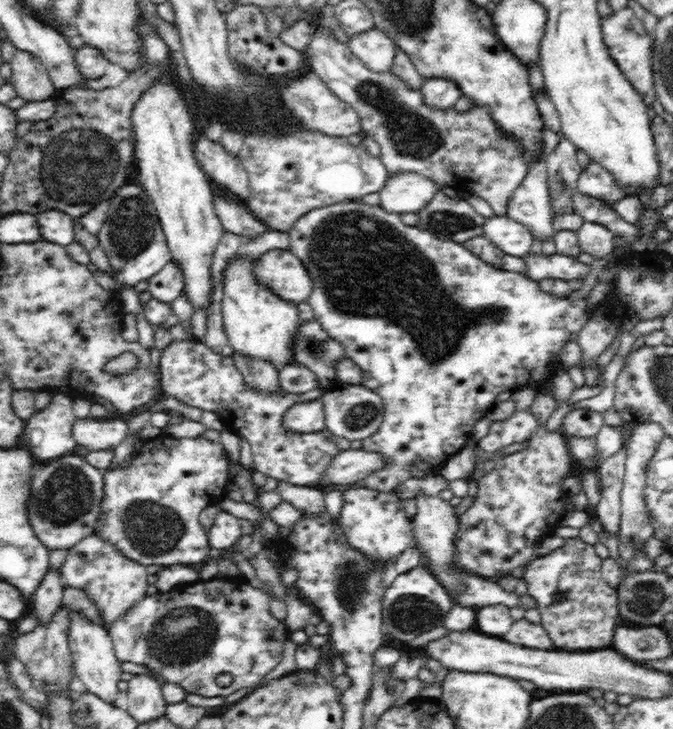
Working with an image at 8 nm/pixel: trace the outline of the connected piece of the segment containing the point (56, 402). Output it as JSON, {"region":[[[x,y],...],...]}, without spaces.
{"region":[[[64,392],[52,393],[52,401],[48,407],[34,412],[24,421],[23,442],[38,461],[45,464],[50,459],[75,454],[78,449],[78,444],[73,439],[73,424],[78,420],[73,409],[73,399]]]}

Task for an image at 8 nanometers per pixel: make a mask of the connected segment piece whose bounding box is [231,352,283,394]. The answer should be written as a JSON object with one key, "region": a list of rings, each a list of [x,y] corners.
{"region":[[[234,352],[231,357],[236,368],[243,374],[246,386],[261,390],[261,392],[266,394],[282,392],[283,388],[280,386],[278,369],[275,364],[267,360],[240,356],[237,352]]]}

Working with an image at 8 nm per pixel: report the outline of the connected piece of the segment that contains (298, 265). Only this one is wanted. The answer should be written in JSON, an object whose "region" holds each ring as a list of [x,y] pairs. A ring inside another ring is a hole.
{"region":[[[272,249],[262,254],[255,264],[255,276],[280,299],[297,305],[306,301],[314,288],[306,265],[291,250]]]}

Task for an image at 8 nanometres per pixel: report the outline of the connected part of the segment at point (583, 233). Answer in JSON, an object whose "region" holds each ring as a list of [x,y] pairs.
{"region":[[[584,221],[577,230],[580,248],[593,258],[602,258],[610,255],[613,250],[614,233],[608,227],[596,222]]]}

